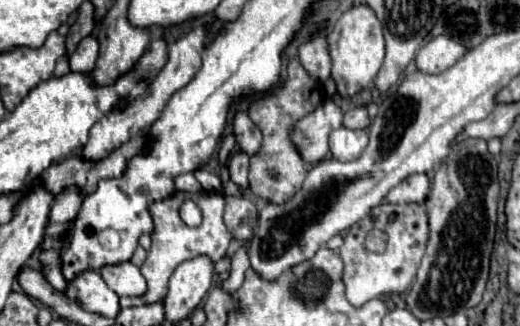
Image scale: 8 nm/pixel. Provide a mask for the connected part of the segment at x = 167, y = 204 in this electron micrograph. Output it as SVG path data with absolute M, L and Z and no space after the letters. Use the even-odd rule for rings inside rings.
M197 191L197 193L175 193L169 199L155 201L149 205L149 213L153 217L153 233L151 233L151 253L147 253L145 263L141 265L141 275L147 279L147 291L139 297L121 297L121 307L131 305L147 305L161 301L167 295L169 289L169 277L175 271L175 267L191 257L197 255L209 255L213 261L219 261L225 257L227 247L231 243L231 233L223 221L223 209L225 209L225 197L221 193L213 191ZM183 199L191 199L199 205L203 213L203 223L199 227L187 227L179 217L179 205Z

